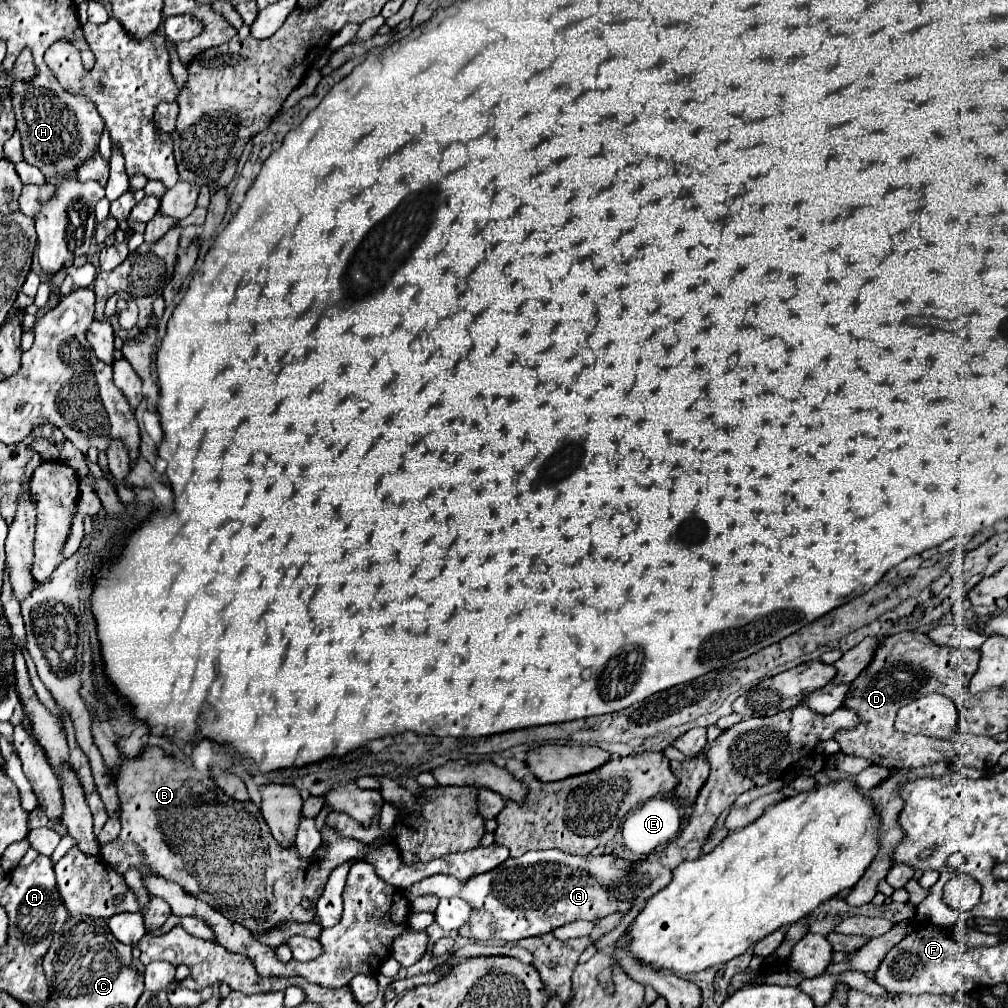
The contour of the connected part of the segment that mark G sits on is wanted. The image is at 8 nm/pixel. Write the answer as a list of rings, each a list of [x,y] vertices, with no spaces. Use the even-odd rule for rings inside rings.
[[[796,706],[794,710],[778,712],[776,716],[748,718],[732,728],[724,730],[708,748],[710,776],[704,782],[694,802],[690,822],[680,834],[658,852],[648,854],[644,860],[628,862],[614,854],[602,856],[572,856],[562,850],[538,850],[526,852],[518,858],[508,858],[492,872],[472,876],[466,884],[460,884],[454,876],[428,876],[420,884],[402,890],[409,902],[426,894],[434,896],[460,896],[472,906],[468,920],[468,936],[474,940],[522,940],[530,936],[548,934],[552,928],[574,920],[598,920],[612,912],[628,912],[634,906],[642,906],[650,896],[660,892],[672,880],[674,868],[684,860],[696,860],[700,848],[722,810],[730,808],[734,800],[754,788],[764,786],[772,778],[786,776],[800,756],[806,756],[818,742],[830,740],[840,728],[854,728],[858,716],[852,710],[838,708],[836,712],[822,716],[808,708]]]

